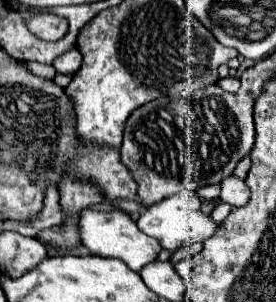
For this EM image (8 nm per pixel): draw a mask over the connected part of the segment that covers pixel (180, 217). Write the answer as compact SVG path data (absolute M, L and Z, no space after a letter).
M180 191L172 197L162 199L162 201L150 205L148 209L144 209L136 225L146 235L158 239L160 245L168 251L176 251L176 249L180 249L184 245L190 245L190 243L196 243L196 241L202 243L202 241L206 241L208 237L212 237L216 233L218 223L210 215L202 213L200 205L202 205L202 201L196 195L196 191Z

